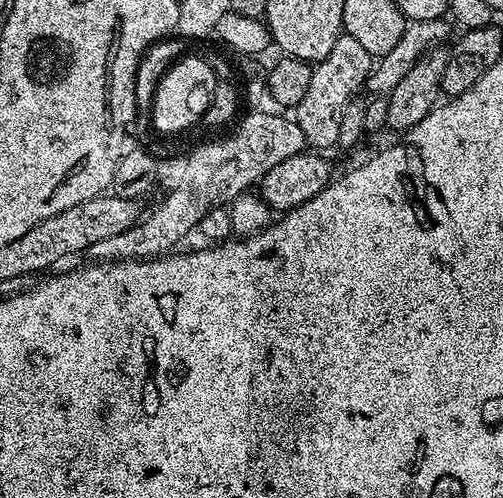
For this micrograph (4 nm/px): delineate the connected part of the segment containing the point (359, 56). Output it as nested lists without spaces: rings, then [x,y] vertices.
[[[340,34],[333,52],[325,60],[314,63],[309,90],[293,110],[293,121],[301,128],[307,146],[311,148],[334,147],[339,141],[339,125],[344,102],[356,97],[364,89],[365,83],[373,69],[373,59],[369,52],[353,36]]]

